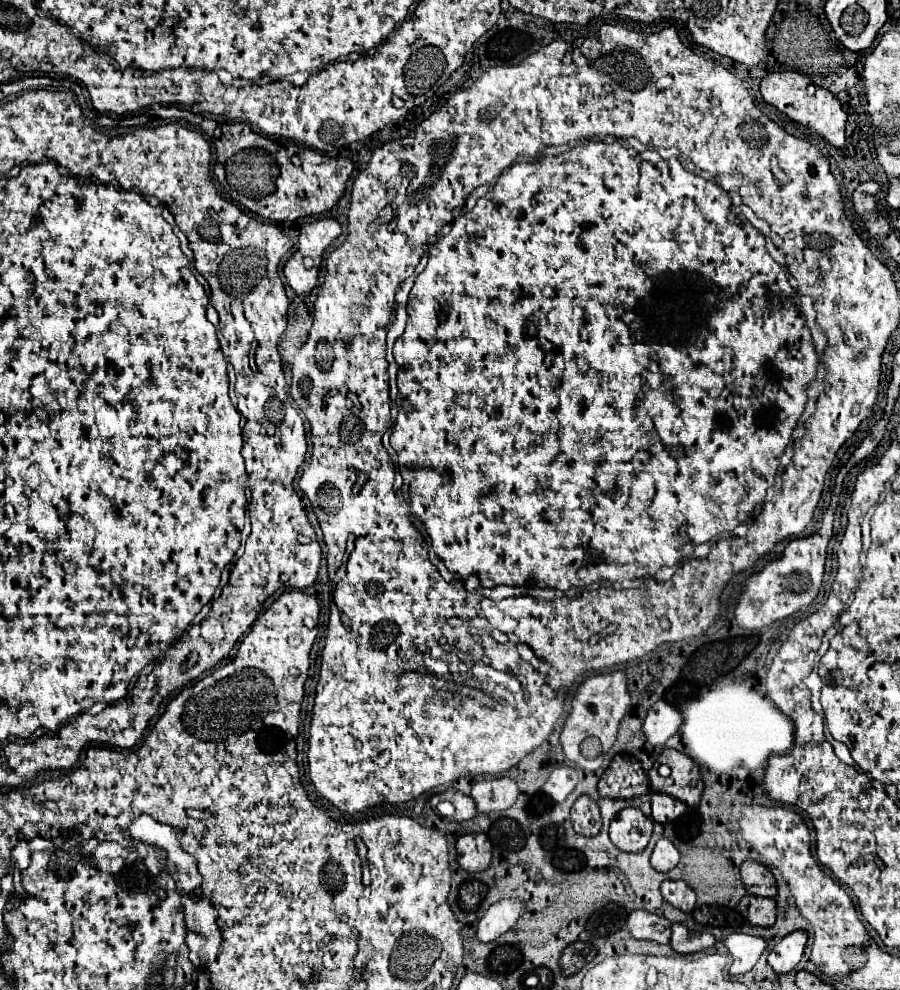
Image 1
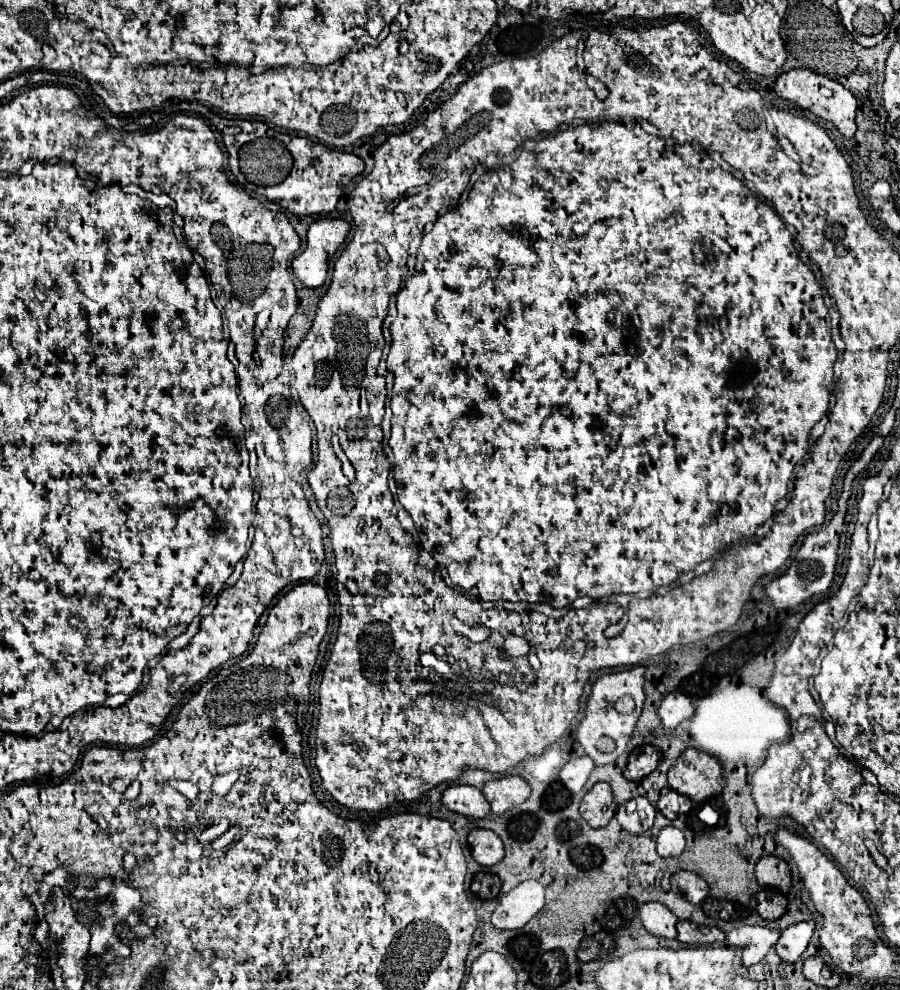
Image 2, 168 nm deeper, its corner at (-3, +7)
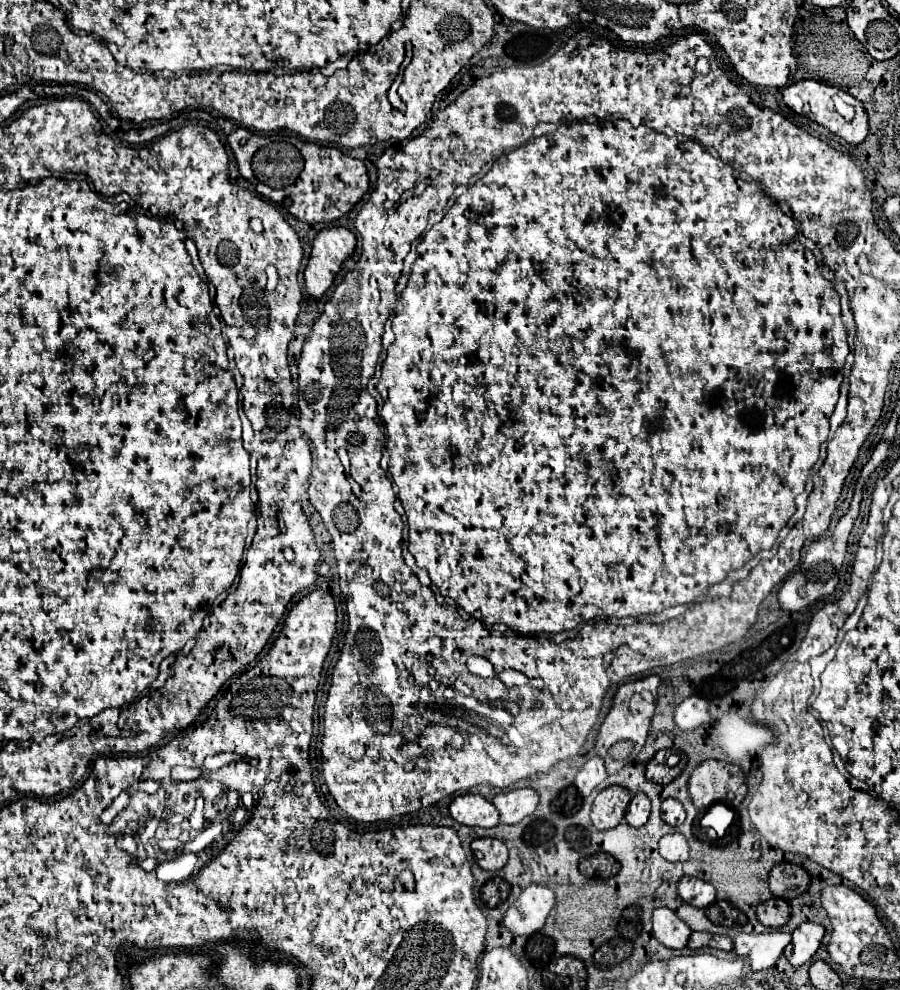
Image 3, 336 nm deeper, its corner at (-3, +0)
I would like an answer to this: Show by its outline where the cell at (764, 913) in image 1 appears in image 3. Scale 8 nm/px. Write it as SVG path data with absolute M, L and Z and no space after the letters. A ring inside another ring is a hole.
M772 898L764 904L758 906L756 910L758 914L758 920L764 924L764 926L770 926L770 928L780 928L788 922L790 918L790 904L782 898Z

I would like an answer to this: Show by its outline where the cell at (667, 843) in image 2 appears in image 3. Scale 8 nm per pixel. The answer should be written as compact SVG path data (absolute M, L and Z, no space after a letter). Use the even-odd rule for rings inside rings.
M680 832L666 834L660 840L660 854L670 862L688 860L688 842L686 842L684 834L680 834Z

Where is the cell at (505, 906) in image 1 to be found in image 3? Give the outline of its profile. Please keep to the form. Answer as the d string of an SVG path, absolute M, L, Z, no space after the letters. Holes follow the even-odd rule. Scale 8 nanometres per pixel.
M532 884L520 894L514 906L506 912L504 924L512 934L530 936L544 926L554 904L556 904L556 894L552 888Z

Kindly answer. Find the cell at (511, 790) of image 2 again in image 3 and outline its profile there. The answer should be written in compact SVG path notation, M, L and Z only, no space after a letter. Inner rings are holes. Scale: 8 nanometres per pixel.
M518 788L506 794L496 794L492 804L500 812L502 824L518 824L538 806L538 794L532 788Z

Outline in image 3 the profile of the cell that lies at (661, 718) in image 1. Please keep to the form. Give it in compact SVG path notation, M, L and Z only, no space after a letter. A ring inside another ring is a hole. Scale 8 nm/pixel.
M690 696L690 698L686 698L686 700L676 708L674 720L676 720L676 724L678 724L682 730L694 730L694 728L706 724L706 722L710 720L708 700L700 698L700 696Z

